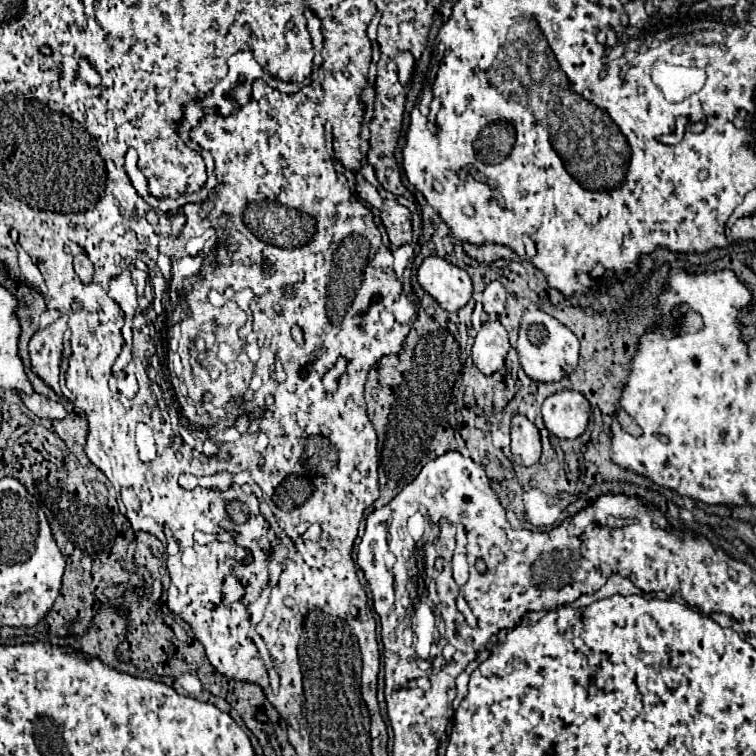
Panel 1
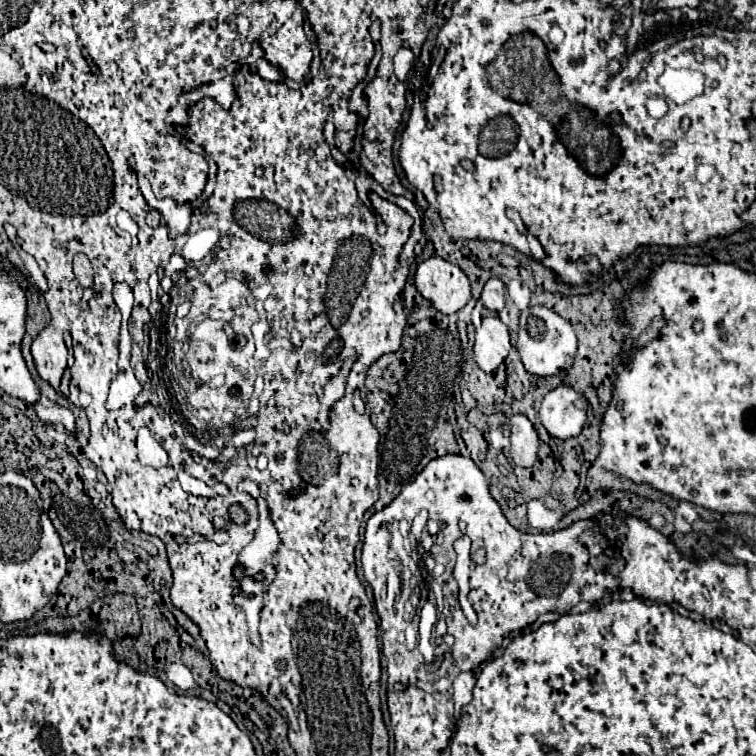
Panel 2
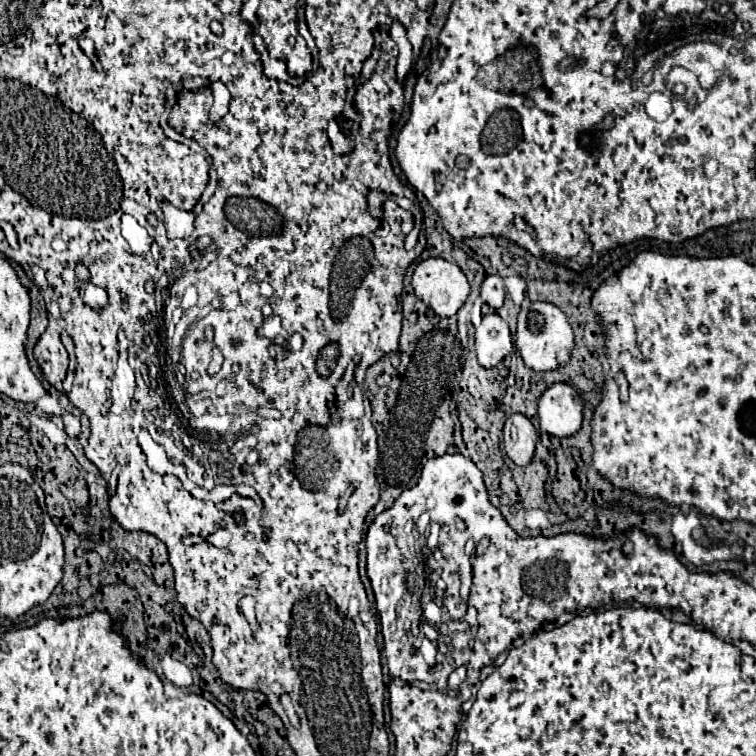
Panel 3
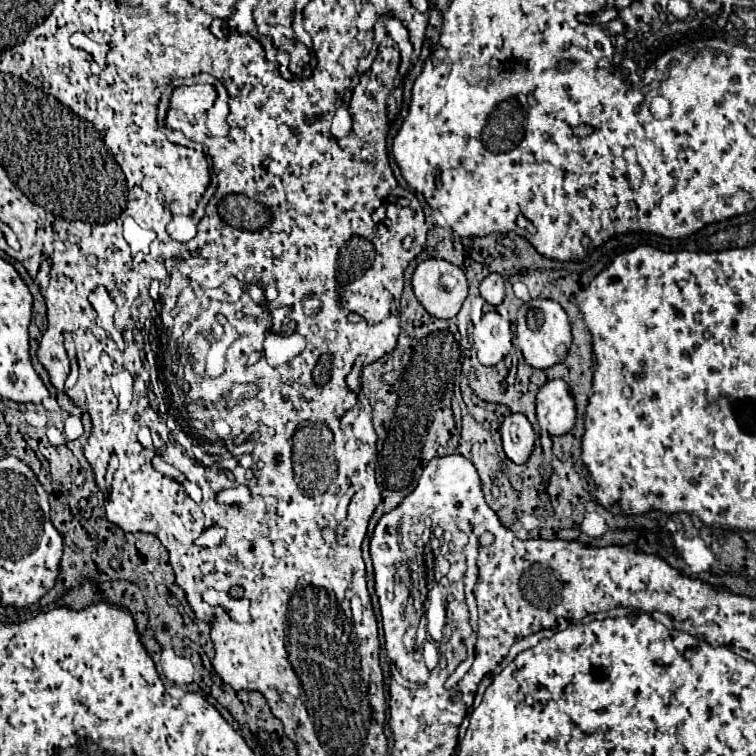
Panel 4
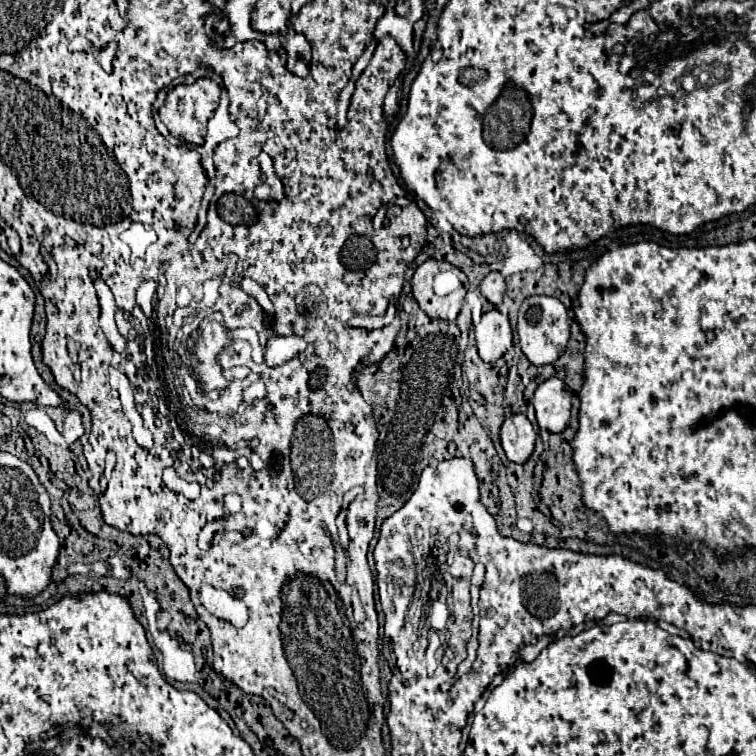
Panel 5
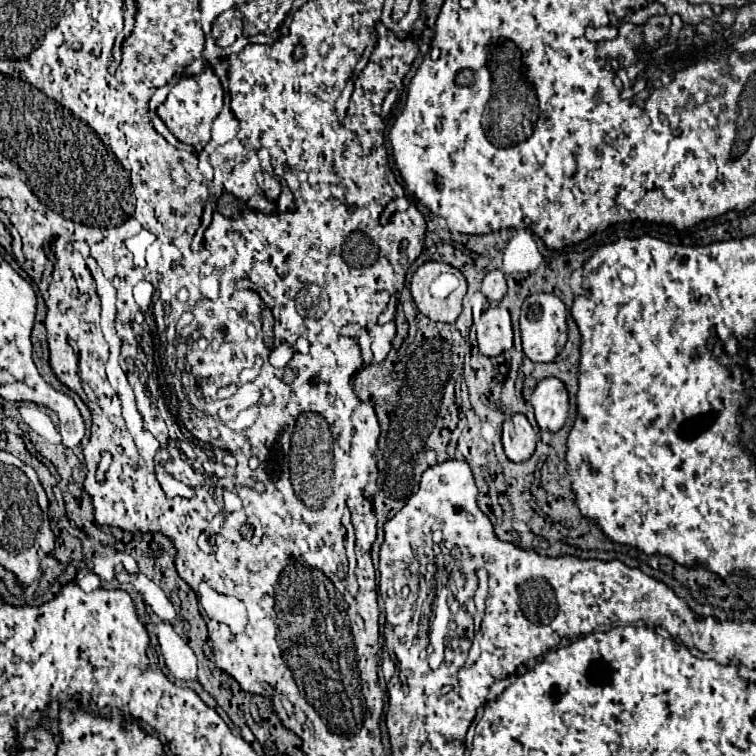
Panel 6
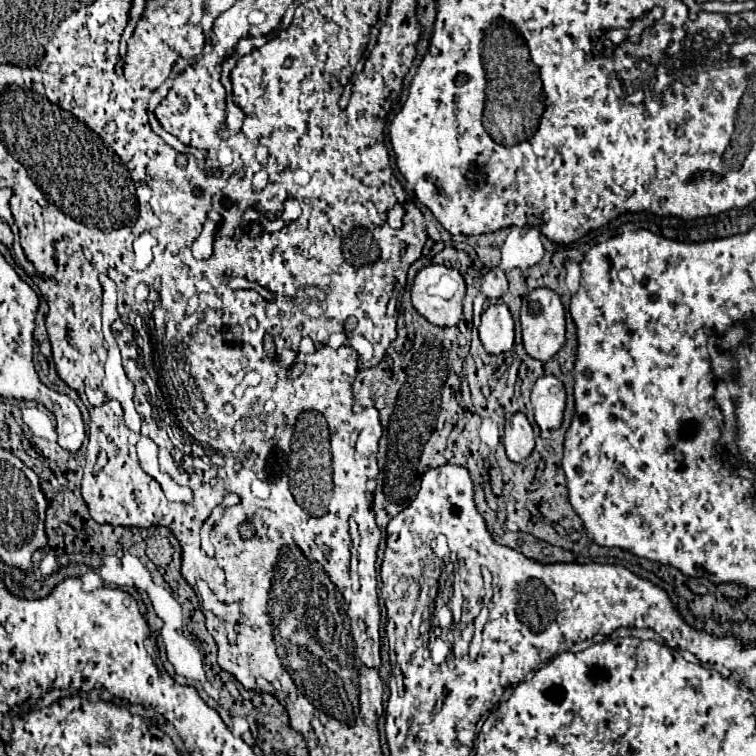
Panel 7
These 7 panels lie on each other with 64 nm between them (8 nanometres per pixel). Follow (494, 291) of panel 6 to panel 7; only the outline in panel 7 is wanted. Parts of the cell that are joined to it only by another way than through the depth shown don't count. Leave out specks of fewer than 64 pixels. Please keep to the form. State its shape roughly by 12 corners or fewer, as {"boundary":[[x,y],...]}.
{"boundary":[[490,268],[482,278],[482,292],[498,300],[508,290],[504,270]]}

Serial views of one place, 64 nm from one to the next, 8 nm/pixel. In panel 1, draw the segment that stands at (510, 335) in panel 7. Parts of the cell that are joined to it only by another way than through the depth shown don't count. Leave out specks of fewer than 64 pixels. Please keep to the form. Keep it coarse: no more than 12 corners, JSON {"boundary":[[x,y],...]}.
{"boundary":[[484,322],[472,346],[474,364],[486,376],[504,366],[510,350],[506,328]]}

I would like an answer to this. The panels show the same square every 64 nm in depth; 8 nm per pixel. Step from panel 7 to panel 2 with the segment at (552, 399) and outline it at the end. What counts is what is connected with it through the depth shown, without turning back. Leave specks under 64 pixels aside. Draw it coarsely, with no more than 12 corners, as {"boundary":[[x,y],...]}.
{"boundary":[[570,386],[544,396],[538,414],[550,436],[582,432],[586,398]]}

